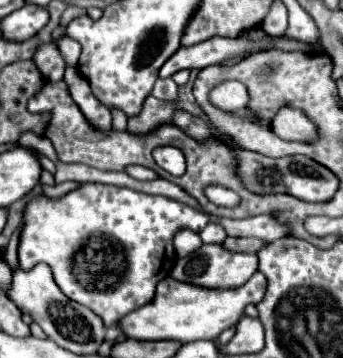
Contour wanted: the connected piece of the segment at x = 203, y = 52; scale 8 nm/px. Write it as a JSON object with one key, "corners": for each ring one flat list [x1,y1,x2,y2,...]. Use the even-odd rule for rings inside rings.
{"corners":[[264,36,260,40,250,40,250,38,210,38,206,42,200,42,196,46,188,46,188,48,180,48,178,54,174,54,174,58,170,58,160,72,160,78,170,78,172,74,176,74,178,70,202,70,210,64,220,64,224,60,242,56,242,54,252,54,252,52,260,52,260,50,268,50,268,48,278,48,278,50,286,50,286,52,310,52,310,44,298,44,298,40,286,40,286,36]]}

